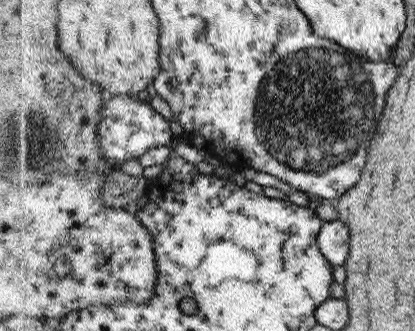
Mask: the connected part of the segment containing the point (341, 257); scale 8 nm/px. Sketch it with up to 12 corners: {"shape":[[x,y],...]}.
{"shape":[[339,220],[320,229],[321,254],[334,268],[350,249],[348,228]]}

